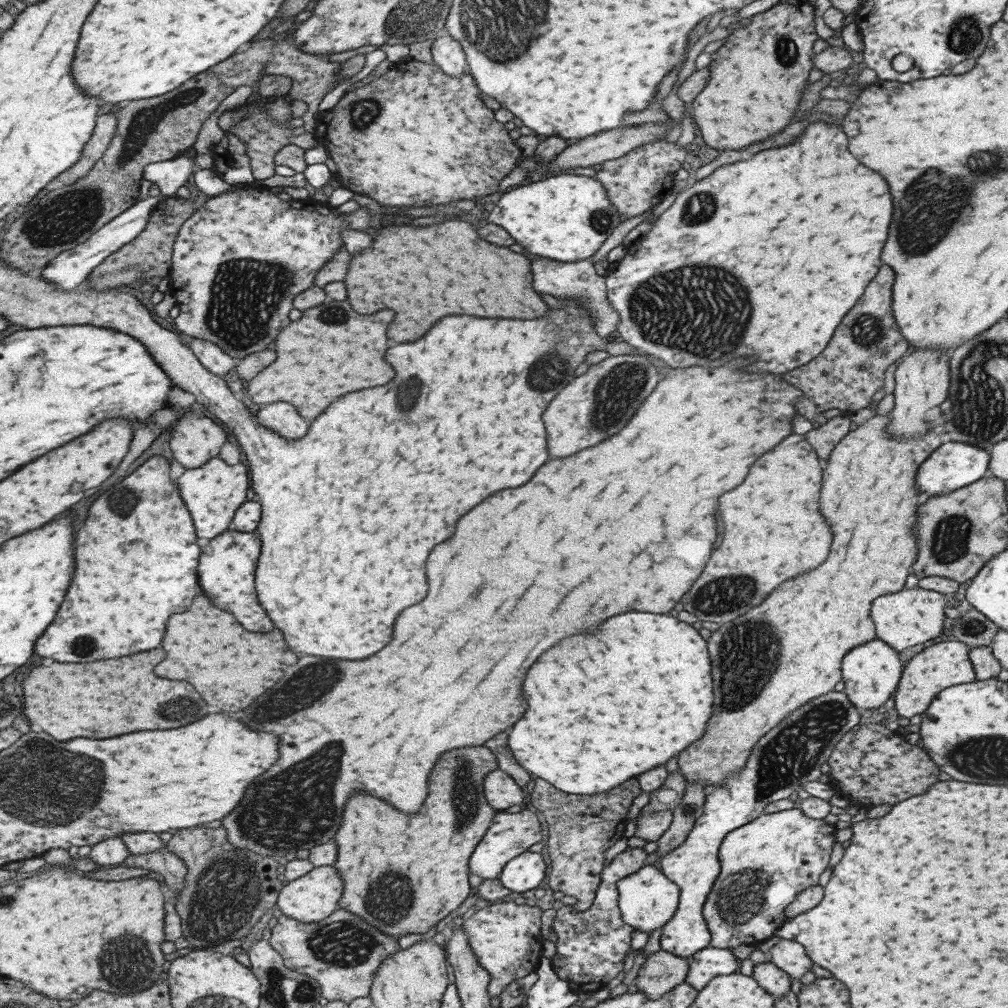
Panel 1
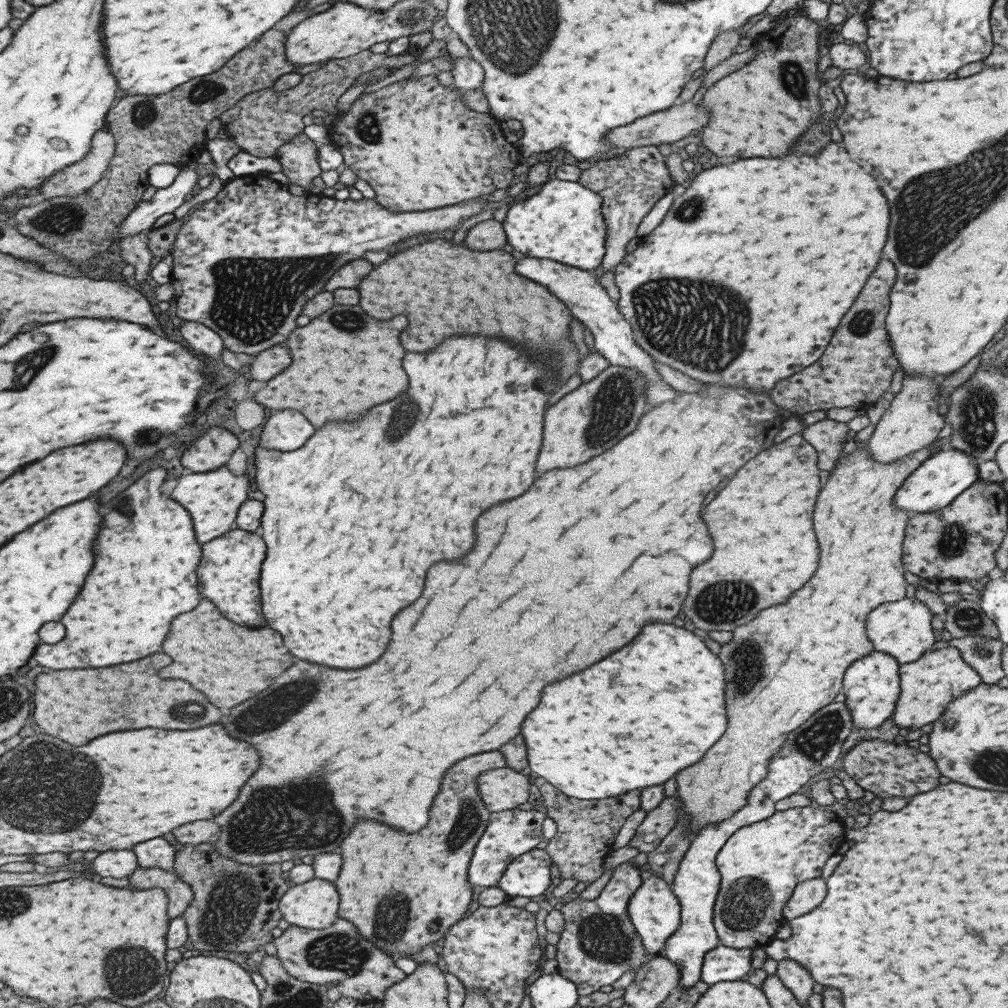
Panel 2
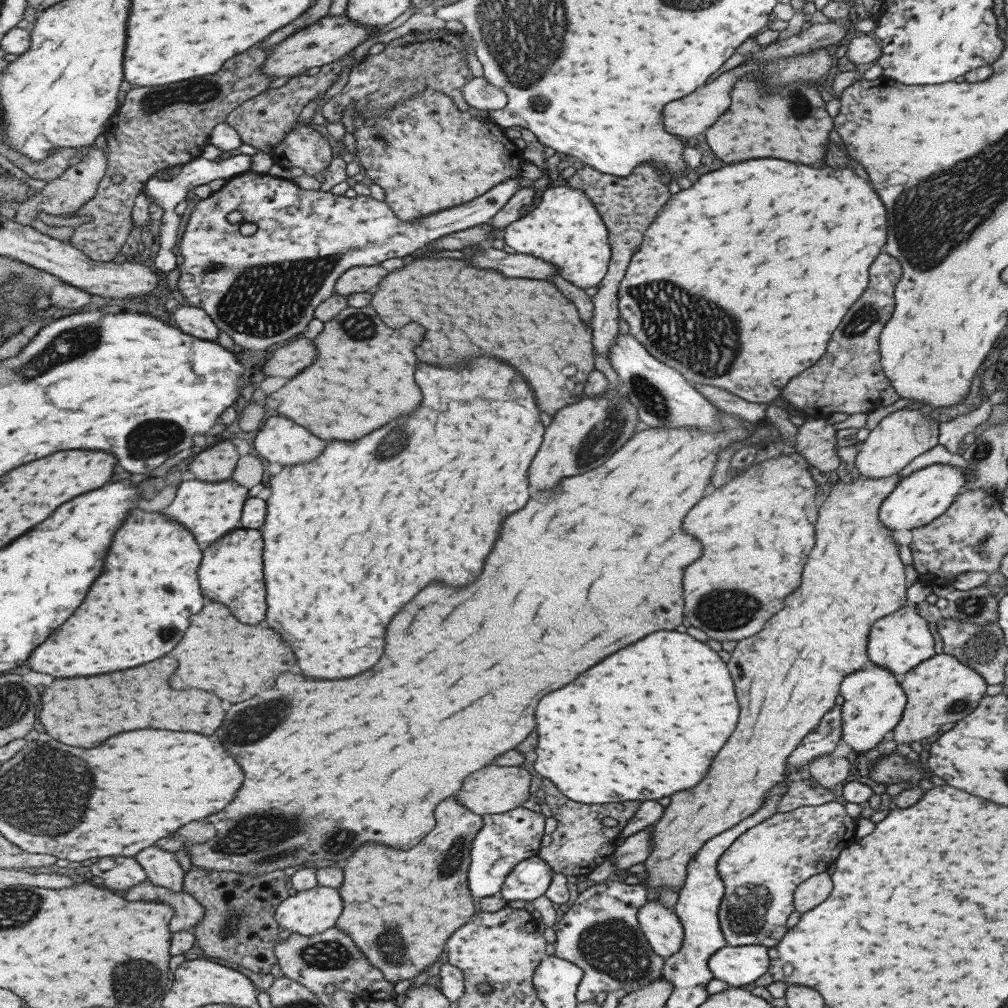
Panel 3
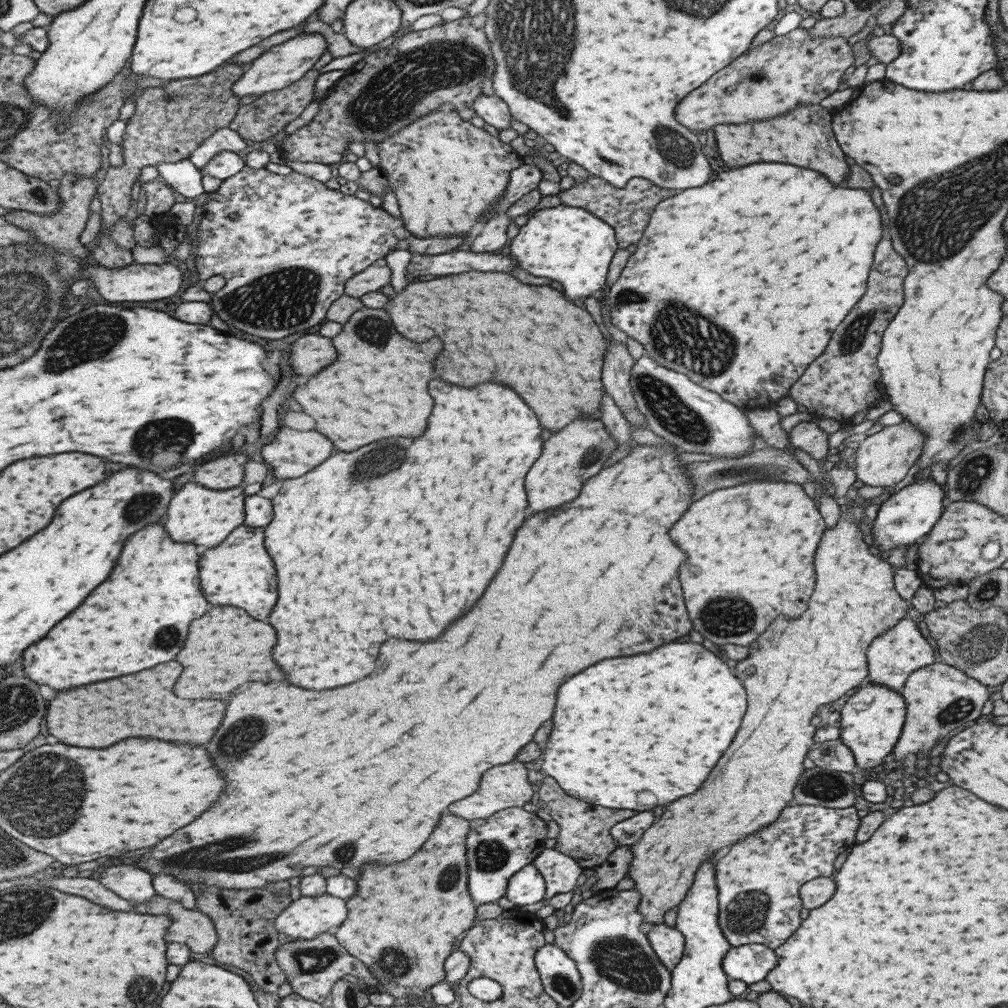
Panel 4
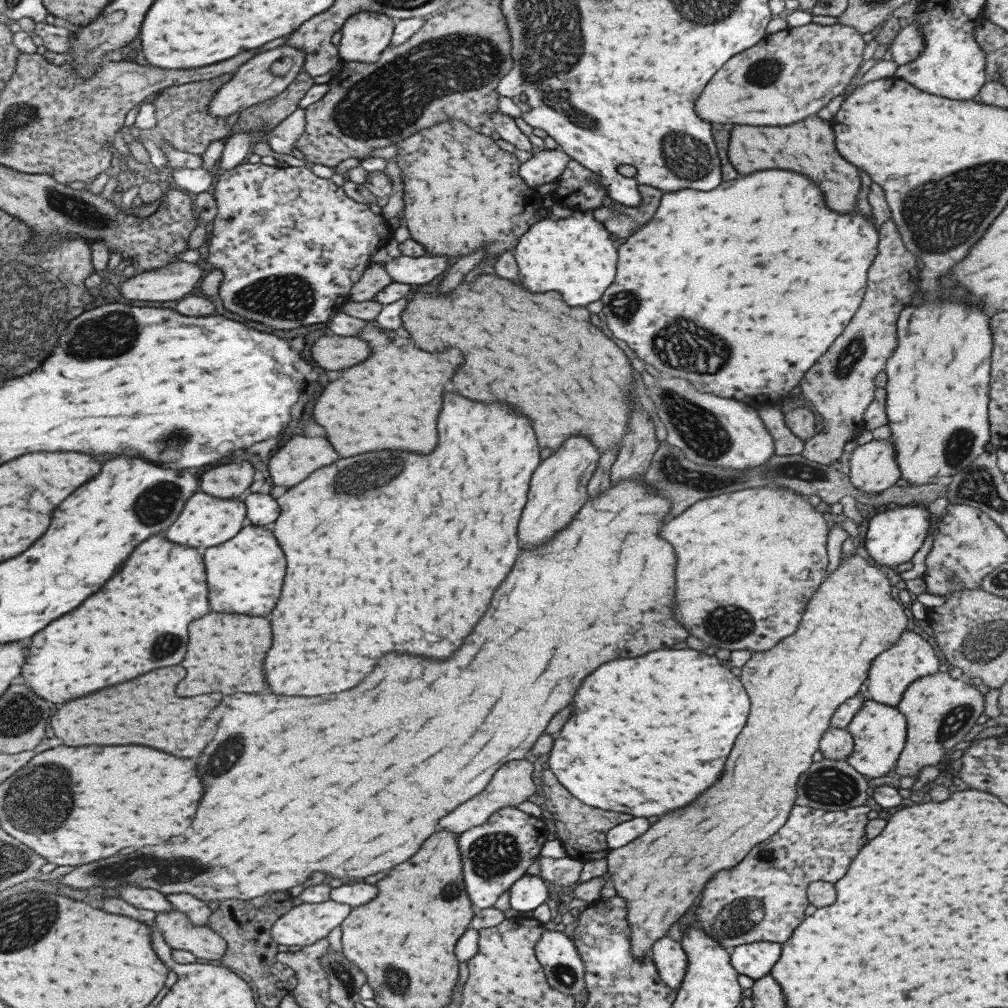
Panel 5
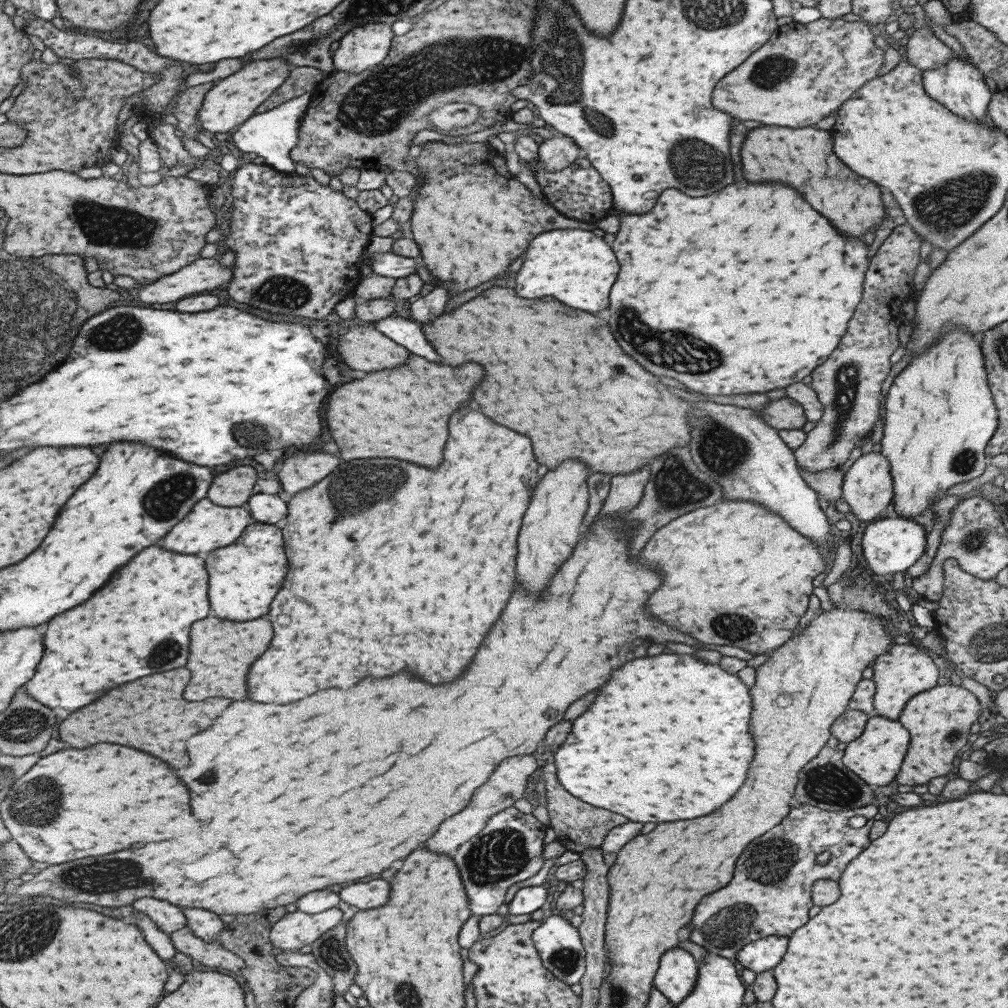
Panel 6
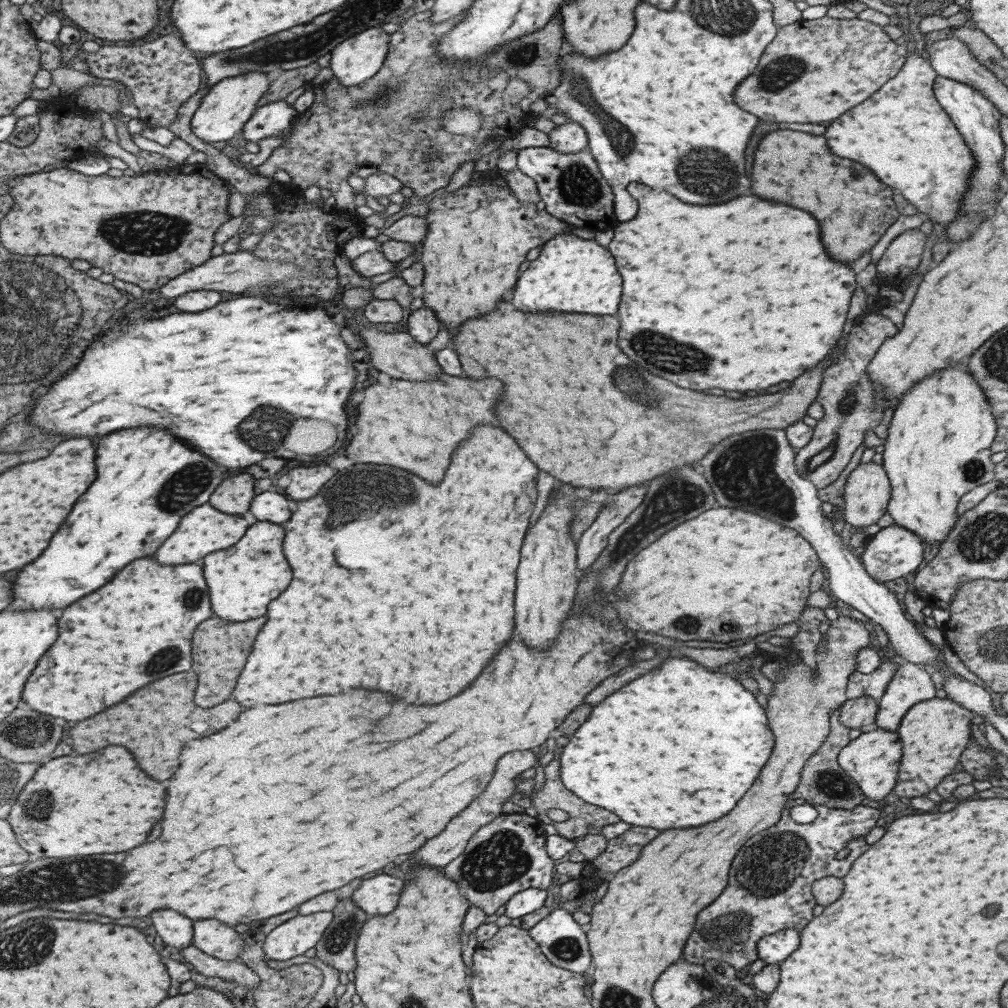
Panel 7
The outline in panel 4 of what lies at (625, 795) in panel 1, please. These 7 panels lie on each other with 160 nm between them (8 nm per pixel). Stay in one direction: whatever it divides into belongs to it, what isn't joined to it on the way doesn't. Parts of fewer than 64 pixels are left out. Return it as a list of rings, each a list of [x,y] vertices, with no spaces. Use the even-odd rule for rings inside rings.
[[[550,776],[543,777],[538,783],[537,796],[551,818],[556,822],[559,831],[552,846],[557,852],[572,858],[582,868],[590,868],[601,864],[616,847],[616,842],[610,835],[610,828],[621,820],[633,816],[633,810],[617,810],[595,806],[585,801],[577,800],[555,784]]]

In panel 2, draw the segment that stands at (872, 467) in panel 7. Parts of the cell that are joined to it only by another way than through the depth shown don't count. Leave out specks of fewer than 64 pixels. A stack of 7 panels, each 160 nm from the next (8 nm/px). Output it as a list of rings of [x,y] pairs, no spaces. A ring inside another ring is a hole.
[[[923,373],[903,375],[901,389],[894,394],[867,441],[868,454],[878,463],[885,464],[933,443],[939,430],[943,428],[944,420],[937,412],[937,403],[944,399],[944,394],[940,398],[939,382],[931,377]]]

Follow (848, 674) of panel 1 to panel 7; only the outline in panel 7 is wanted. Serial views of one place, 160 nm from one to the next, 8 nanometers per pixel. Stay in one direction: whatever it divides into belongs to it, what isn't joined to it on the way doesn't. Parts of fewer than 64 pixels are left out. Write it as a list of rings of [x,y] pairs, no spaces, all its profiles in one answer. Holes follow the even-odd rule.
[[[871,726],[843,746],[836,761],[839,768],[843,769],[843,772],[852,778],[855,786],[859,787],[865,800],[880,801],[895,786],[901,755],[901,741],[896,731],[887,732]]]

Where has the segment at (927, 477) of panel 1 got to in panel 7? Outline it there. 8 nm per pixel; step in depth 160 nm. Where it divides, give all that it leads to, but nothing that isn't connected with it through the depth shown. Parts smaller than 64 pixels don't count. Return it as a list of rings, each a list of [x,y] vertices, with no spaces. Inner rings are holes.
[[[891,525],[881,528],[864,542],[863,553],[859,556],[861,565],[865,572],[877,582],[883,583],[900,576],[905,577],[909,572],[913,573],[913,570],[923,561],[921,543],[922,540],[915,533],[901,526]]]

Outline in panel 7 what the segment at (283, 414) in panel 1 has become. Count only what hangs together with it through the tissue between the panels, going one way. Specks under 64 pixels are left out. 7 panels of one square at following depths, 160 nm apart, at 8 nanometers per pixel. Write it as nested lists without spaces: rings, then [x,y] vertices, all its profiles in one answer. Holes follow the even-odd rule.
[[[319,464],[309,468],[294,467],[286,472],[289,484],[285,488],[285,494],[293,501],[311,500],[311,496],[317,494],[317,490],[335,474],[333,468]]]

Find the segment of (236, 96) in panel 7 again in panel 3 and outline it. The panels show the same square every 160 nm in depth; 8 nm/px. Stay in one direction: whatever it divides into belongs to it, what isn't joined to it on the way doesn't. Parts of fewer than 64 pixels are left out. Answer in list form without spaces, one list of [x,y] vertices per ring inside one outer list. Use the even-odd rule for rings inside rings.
[[[345,15],[341,16],[325,16],[317,22],[313,22],[311,26],[296,30],[291,36],[287,36],[285,40],[281,40],[279,44],[273,46],[270,54],[267,55],[267,62],[263,67],[263,72],[268,79],[279,77],[289,77],[301,75],[313,66],[322,67],[325,64],[336,61],[342,56],[346,56],[353,51],[355,46],[360,45],[368,40],[370,34],[375,33],[375,29],[370,29],[361,24],[355,24],[351,20],[347,20]]]

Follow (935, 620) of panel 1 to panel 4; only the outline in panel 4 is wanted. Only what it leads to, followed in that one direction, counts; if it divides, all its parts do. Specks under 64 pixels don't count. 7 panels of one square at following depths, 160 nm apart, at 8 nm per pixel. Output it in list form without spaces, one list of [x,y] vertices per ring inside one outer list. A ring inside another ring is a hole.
[[[905,616],[899,620],[899,624],[887,628],[887,632],[879,633],[879,636],[871,640],[866,650],[866,682],[882,684],[891,690],[899,691],[911,672],[933,662],[933,648],[915,624]]]

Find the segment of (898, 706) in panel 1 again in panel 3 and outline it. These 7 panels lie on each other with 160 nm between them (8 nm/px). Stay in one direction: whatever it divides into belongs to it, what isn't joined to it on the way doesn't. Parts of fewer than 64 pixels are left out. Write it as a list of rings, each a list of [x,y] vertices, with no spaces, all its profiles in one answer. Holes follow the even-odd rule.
[[[934,653],[931,658],[922,660],[899,678],[906,703],[899,722],[892,728],[889,737],[897,744],[910,743],[931,736],[943,724],[956,723],[975,708],[979,699],[985,695],[986,685],[978,672],[960,663],[954,656]]]

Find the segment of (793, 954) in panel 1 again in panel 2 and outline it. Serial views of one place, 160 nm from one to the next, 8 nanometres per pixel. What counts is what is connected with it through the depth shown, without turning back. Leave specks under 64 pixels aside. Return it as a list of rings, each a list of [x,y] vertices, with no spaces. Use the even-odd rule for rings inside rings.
[[[779,959],[776,962],[776,976],[785,986],[799,1006],[807,1007],[807,998],[812,993],[814,981],[803,965],[791,959]]]

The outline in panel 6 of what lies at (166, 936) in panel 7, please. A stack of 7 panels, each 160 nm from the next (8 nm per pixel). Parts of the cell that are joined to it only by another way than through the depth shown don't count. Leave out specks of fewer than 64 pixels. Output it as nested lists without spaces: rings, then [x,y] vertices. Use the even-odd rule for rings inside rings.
[[[141,898],[133,904],[137,910],[147,912],[153,920],[165,932],[173,934],[176,930],[185,928],[188,920],[184,910],[180,906],[175,906],[167,900],[159,900],[159,898]]]

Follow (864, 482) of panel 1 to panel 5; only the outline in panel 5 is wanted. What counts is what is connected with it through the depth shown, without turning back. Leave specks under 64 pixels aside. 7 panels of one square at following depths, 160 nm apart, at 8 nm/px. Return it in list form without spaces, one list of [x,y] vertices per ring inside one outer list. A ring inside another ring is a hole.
[[[859,553],[849,556],[849,558],[840,557],[839,565],[833,572],[824,578],[824,581],[817,587],[817,592],[811,595],[811,600],[807,602],[805,606],[805,614],[799,622],[799,628],[793,633],[781,640],[778,640],[770,649],[751,652],[750,658],[740,667],[739,680],[743,684],[743,688],[747,690],[747,696],[749,696],[749,702],[751,702],[751,708],[749,708],[749,716],[747,716],[747,724],[743,726],[741,734],[735,738],[733,742],[733,748],[723,764],[723,772],[719,776],[719,780],[715,784],[711,784],[701,796],[695,798],[695,802],[679,808],[679,810],[673,810],[669,812],[667,816],[663,816],[661,820],[657,820],[655,824],[649,826],[649,830],[645,834],[639,836],[639,844],[637,840],[628,842],[621,848],[615,848],[608,851],[606,858],[606,872],[609,878],[609,884],[616,890],[616,894],[619,895],[624,903],[627,904],[626,921],[629,925],[630,936],[630,949],[632,955],[638,959],[650,956],[650,948],[652,944],[663,935],[667,934],[668,926],[671,926],[695,900],[695,896],[701,892],[703,884],[717,872],[717,870],[723,870],[723,868],[731,868],[733,864],[737,864],[755,844],[763,842],[766,838],[774,835],[778,831],[778,828],[783,826],[783,823],[787,820],[791,807],[794,805],[796,797],[796,782],[799,775],[805,772],[807,768],[812,764],[811,756],[813,752],[818,750],[818,742],[821,735],[829,728],[829,719],[835,712],[836,708],[845,702],[848,698],[853,697],[859,686],[863,684],[863,680],[867,678],[868,668],[870,662],[880,652],[887,650],[898,638],[901,633],[905,631],[907,627],[907,616],[903,612],[903,608],[891,596],[891,590],[889,589],[889,580],[887,576],[875,566],[869,566],[869,562],[862,558]]]

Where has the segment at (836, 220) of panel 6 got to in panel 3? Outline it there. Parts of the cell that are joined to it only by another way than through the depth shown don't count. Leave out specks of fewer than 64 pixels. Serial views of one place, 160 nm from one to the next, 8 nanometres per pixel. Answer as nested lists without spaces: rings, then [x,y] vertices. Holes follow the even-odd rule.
[[[749,72],[733,83],[731,106],[727,112],[703,133],[710,152],[727,164],[771,156],[779,160],[821,166],[831,122],[820,91],[811,83],[795,81],[768,91],[759,72]]]

